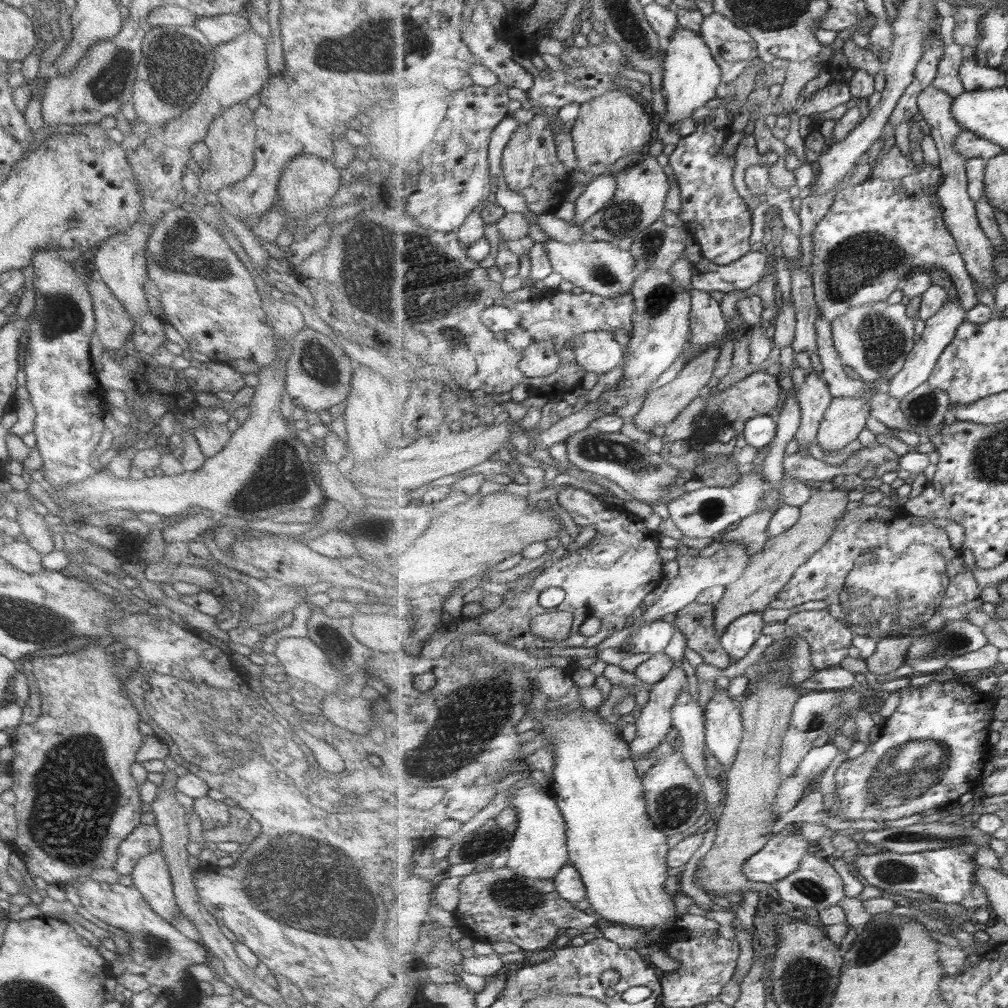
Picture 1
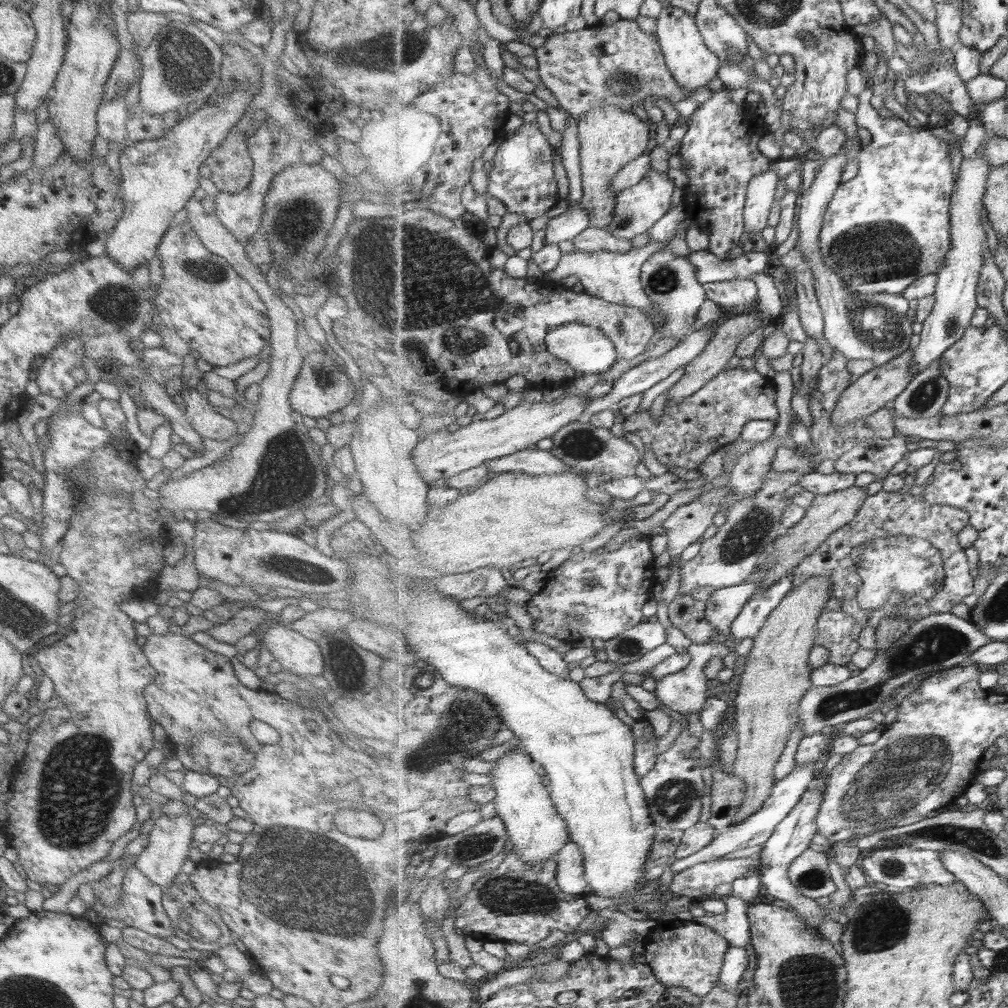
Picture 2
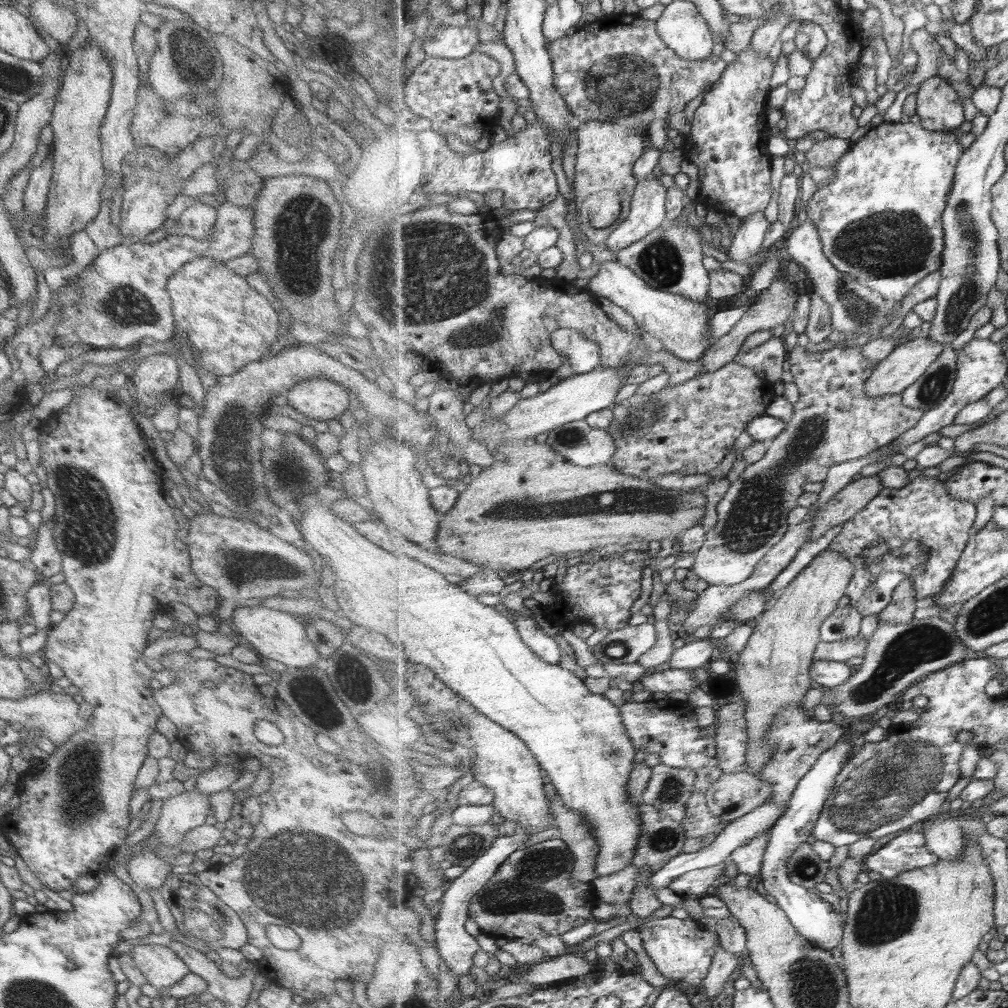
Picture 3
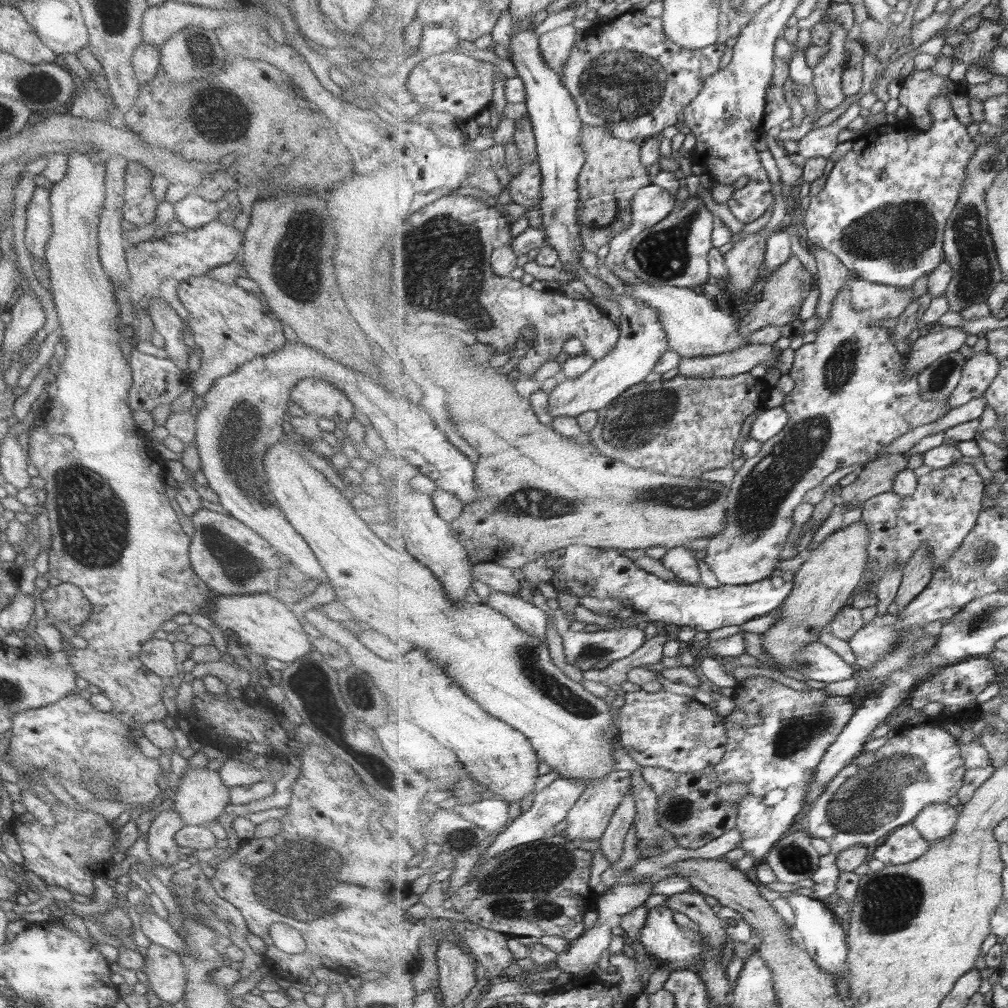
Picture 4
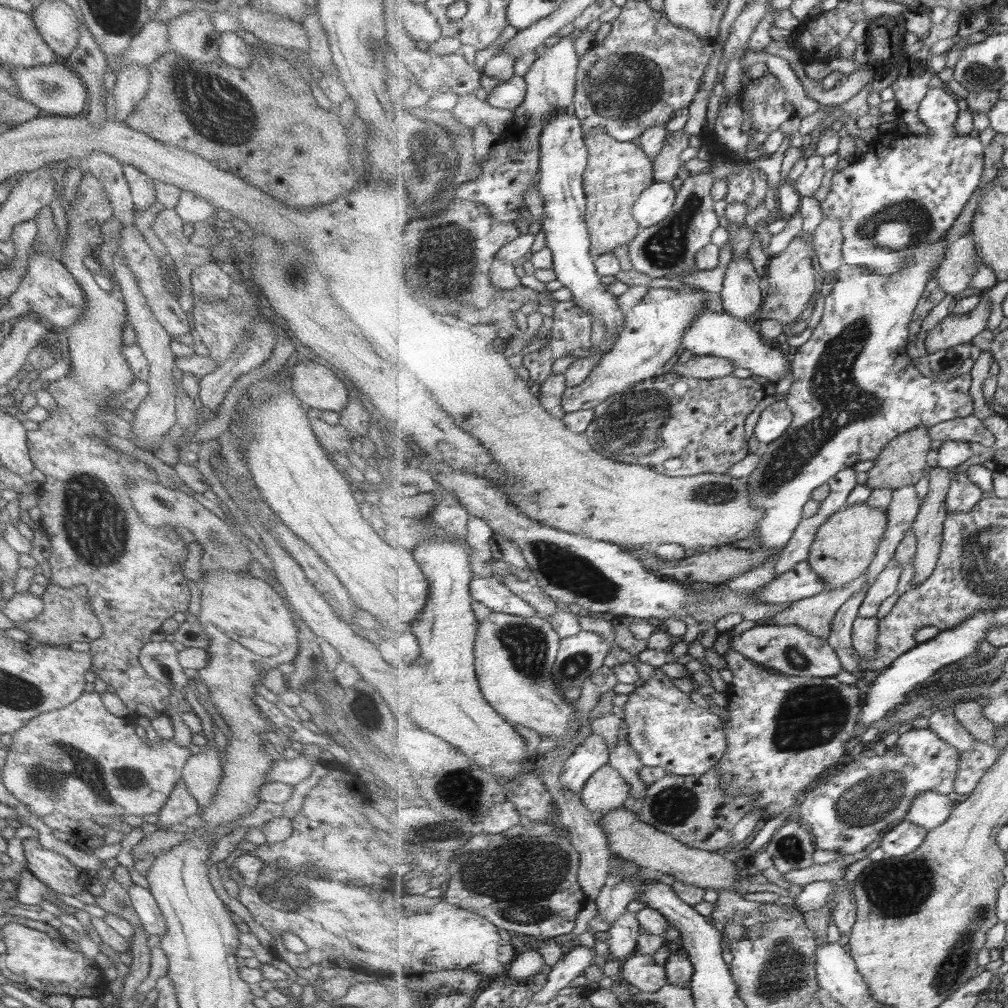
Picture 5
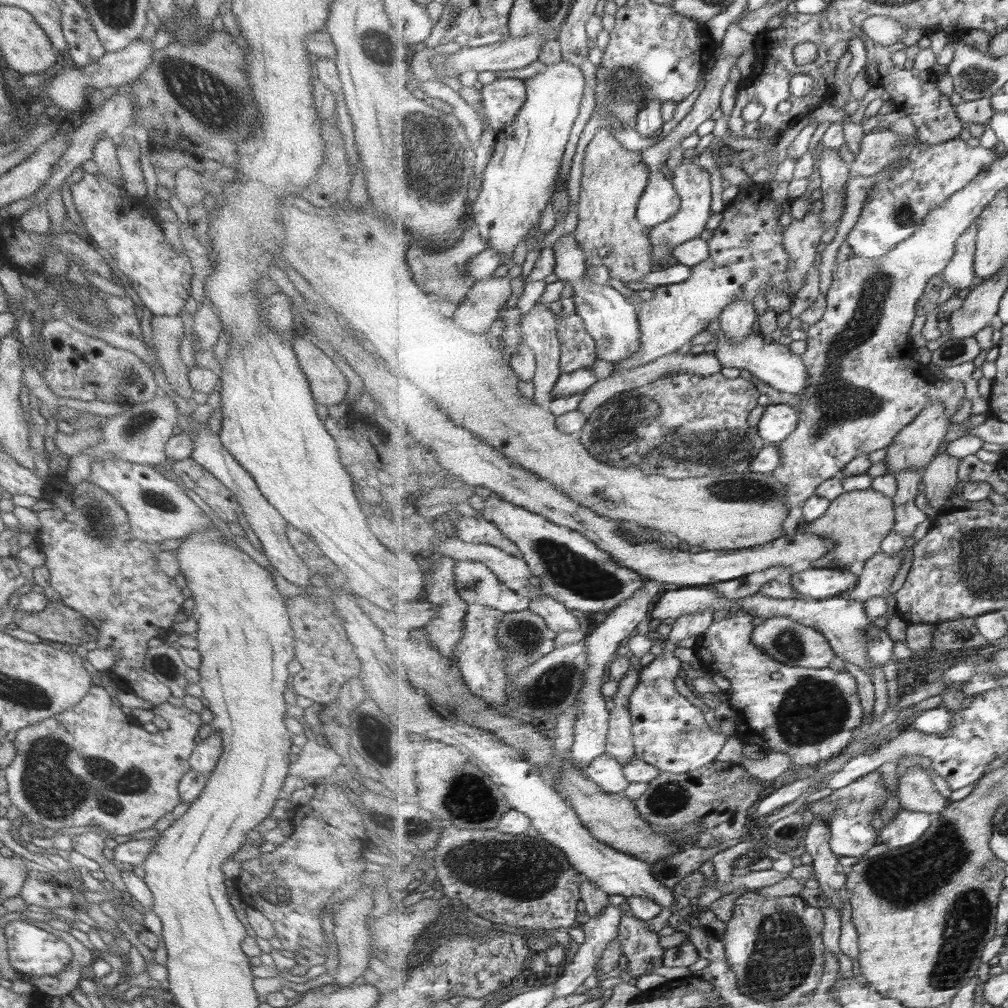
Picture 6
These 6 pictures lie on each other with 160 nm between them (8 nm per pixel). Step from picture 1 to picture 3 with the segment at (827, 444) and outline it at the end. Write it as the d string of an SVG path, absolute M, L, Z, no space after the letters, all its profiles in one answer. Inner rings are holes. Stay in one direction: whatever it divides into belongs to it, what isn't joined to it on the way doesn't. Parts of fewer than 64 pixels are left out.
M927 335L895 346L893 351L876 366L871 378L866 382L866 394L869 398L903 394L909 386L915 384L928 371L931 364L941 356L945 347L945 345L932 341Z

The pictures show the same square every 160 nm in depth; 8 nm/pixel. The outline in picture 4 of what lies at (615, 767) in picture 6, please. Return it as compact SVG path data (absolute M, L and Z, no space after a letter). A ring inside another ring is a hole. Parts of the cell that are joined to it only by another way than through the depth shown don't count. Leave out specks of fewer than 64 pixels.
M616 770L611 771L606 777L600 781L589 785L581 798L575 803L575 806L569 811L565 821L568 822L565 834L572 841L579 840L600 840L605 834L613 815L619 805L622 803L624 796L630 792L632 779L632 771Z

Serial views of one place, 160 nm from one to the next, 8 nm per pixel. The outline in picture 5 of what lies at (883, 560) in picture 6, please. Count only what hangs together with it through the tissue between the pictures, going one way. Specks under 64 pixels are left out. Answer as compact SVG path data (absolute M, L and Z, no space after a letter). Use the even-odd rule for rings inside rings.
M862 574L849 585L842 589L823 591L791 603L788 608L770 616L765 620L755 621L755 625L769 623L770 625L798 624L809 629L812 633L826 639L831 634L832 620L836 617L839 609L856 593L866 586L868 574Z

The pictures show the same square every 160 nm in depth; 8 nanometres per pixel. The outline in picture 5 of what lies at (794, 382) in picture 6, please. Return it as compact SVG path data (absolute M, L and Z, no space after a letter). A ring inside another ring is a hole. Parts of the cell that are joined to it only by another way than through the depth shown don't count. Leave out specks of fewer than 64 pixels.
M704 310L686 330L682 348L690 350L694 355L726 358L734 362L736 368L747 368L776 385L790 370L790 362L783 350L769 346L763 337L749 321L735 318L727 311L719 313Z

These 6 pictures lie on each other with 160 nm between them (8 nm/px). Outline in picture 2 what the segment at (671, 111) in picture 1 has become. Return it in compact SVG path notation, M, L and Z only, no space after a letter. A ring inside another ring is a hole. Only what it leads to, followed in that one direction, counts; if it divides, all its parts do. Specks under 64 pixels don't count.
M669 5L657 19L656 35L666 56L666 64L690 98L697 88L707 86L713 78L719 76L719 68L722 68L721 58L707 46L696 18L686 10Z

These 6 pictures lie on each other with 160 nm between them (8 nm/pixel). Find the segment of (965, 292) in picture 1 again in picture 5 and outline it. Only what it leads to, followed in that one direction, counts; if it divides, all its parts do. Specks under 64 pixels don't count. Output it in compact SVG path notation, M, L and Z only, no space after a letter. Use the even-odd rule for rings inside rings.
M933 89L921 101L918 115L931 129L931 134L900 135L896 132L878 134L869 144L863 158L855 158L849 166L832 176L831 189L821 204L825 217L837 217L843 223L843 261L850 265L870 268L877 276L898 273L906 268L906 260L917 248L933 245L943 239L955 224L965 204L981 184L985 144L978 137L958 134L955 123L960 106L957 96L945 89Z

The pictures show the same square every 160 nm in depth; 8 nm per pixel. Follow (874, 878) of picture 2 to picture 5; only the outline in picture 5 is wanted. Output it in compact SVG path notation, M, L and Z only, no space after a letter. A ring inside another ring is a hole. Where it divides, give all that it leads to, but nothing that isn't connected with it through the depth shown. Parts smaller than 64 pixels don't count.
M905 818L882 836L879 846L885 856L899 858L914 853L926 840L927 833L929 830L926 827Z

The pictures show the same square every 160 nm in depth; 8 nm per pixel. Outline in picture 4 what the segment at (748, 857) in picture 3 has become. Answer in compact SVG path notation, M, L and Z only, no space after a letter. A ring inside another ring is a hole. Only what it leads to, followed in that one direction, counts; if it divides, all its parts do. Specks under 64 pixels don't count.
M755 676L742 680L731 698L736 706L732 713L724 717L728 736L726 756L714 769L722 783L742 780L748 784L748 793L738 802L736 826L744 836L741 846L743 850L760 862L773 850L780 838L786 837L794 829L806 804L806 796L819 763L859 707L858 694L829 696L827 690L823 689L801 692L765 676Z

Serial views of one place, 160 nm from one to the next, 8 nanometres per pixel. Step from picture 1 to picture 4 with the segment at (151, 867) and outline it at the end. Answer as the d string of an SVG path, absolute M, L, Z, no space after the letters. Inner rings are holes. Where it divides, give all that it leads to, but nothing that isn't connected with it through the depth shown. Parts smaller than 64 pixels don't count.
M185 768L175 791L175 800L170 809L173 809L184 825L201 825L214 820L221 814L228 803L229 789L220 779L217 771L201 768Z

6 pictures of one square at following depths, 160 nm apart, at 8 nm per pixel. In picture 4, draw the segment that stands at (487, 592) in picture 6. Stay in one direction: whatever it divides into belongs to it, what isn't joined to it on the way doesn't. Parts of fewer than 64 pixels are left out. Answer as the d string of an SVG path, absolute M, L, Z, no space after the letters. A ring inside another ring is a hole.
M491 589L488 599L484 602L495 610L502 611L517 626L533 636L544 640L547 634L547 614L539 606L531 603L531 600L523 600L519 595L510 595Z

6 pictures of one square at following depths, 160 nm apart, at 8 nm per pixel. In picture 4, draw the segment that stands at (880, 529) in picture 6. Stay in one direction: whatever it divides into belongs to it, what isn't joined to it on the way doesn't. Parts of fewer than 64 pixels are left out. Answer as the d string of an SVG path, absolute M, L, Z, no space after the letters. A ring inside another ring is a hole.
M863 520L854 522L825 540L806 557L806 561L796 572L795 586L790 597L780 606L780 617L775 626L761 634L763 650L770 654L775 662L794 669L798 654L807 645L817 642L823 630L846 606L847 600L860 586L868 572L870 561L867 547L870 546L870 534Z

